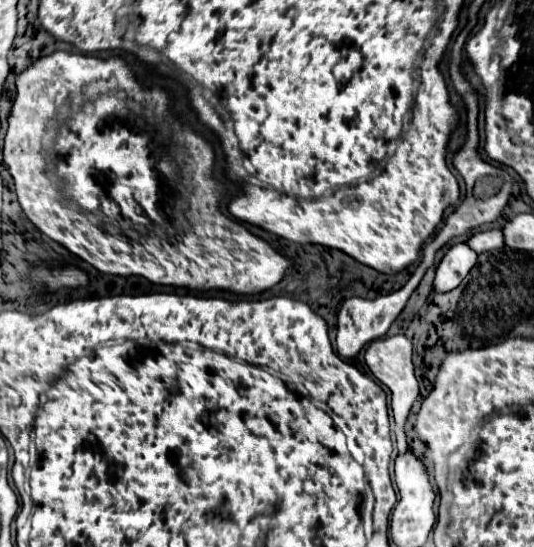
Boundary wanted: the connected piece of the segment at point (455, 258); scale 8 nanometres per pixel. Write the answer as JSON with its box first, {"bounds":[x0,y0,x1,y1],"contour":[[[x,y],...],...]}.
{"bounds":[432,244,478,292],"contour":[[[468,244],[452,246],[436,268],[432,292],[450,292],[450,290],[454,290],[466,278],[470,268],[476,264],[476,258],[478,256],[472,254],[472,250],[468,250]]]}

